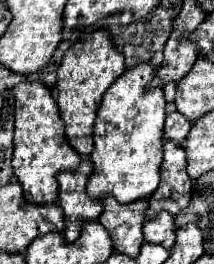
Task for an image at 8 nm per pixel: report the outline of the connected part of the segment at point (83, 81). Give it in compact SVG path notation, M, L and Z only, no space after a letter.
M95 31L87 35L81 43L75 43L63 57L57 69L57 85L55 85L55 101L59 105L61 119L65 123L65 135L69 145L83 157L87 157L93 149L93 121L95 111L101 105L103 93L123 75L123 53L119 53L109 35L105 31Z

